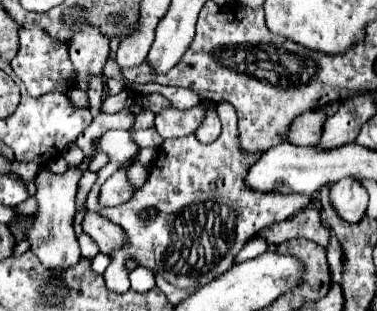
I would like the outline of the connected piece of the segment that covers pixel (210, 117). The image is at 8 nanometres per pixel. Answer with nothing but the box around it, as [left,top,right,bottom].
[196,103,220,143]

